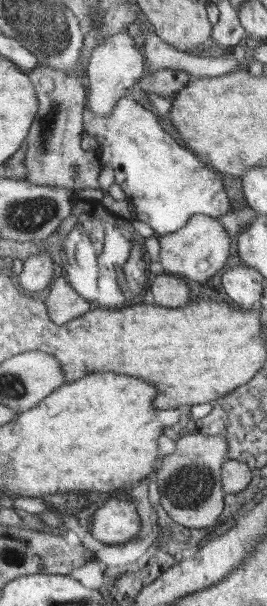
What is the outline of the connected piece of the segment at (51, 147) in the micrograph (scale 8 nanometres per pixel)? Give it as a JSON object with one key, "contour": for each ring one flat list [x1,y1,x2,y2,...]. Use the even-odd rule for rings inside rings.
{"contour":[[46,64,24,73,29,73,29,78,33,78,37,96,41,98,41,114,37,114,37,122,33,122,33,134,29,134,27,142,26,180,39,186,67,186,75,194,84,188,99,190,99,170,91,168,89,160,85,158,85,150,81,148,83,104,86,104,86,90,81,78,76,73,65,74,65,71,53,70,52,66]]}

